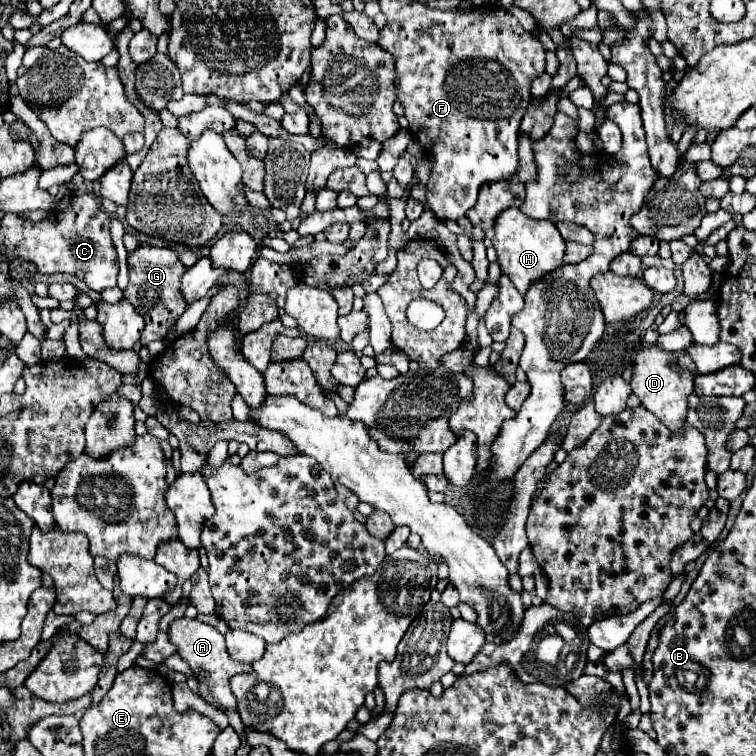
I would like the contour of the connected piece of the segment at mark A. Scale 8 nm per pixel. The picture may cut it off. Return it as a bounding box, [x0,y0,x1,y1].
[170,619,252,713]

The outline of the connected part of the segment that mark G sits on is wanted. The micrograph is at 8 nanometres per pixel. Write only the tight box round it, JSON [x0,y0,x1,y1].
[124,245,186,345]

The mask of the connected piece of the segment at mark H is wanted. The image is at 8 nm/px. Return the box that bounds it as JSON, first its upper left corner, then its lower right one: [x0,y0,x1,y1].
[492,207,566,295]

